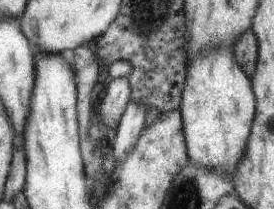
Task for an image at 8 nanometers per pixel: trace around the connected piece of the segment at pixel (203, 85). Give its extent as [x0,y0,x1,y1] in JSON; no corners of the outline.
[180,49,256,177]

